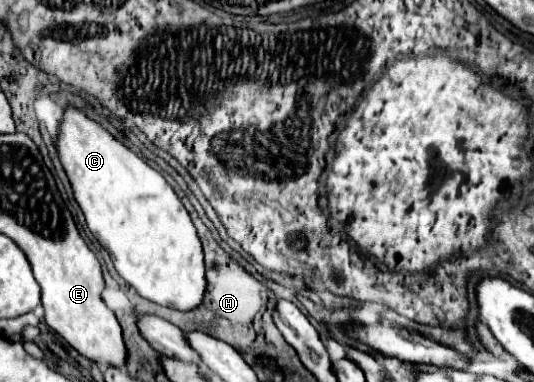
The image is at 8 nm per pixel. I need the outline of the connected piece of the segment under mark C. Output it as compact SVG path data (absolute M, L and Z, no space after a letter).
M67 108L59 130L61 134L57 138L57 152L69 176L69 182L73 186L75 200L85 214L91 234L109 252L117 274L127 284L131 284L139 296L155 304L183 310L183 312L199 308L203 304L203 296L207 288L201 240L189 218L189 212L185 210L185 206L181 204L173 188L143 158L139 158L135 152L125 148L101 124L93 122L83 112L75 108Z

